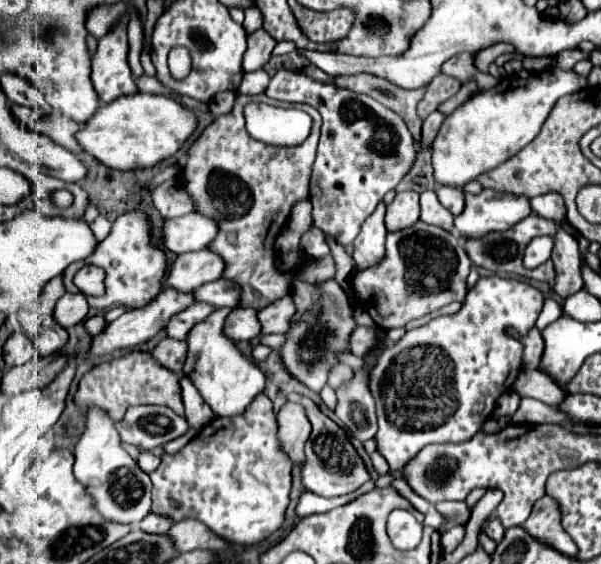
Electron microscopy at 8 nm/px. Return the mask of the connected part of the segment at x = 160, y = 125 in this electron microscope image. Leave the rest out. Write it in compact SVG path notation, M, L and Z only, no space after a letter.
M139 92L133 96L121 96L111 104L101 104L87 126L77 132L77 142L87 154L95 156L109 168L153 168L177 154L197 130L197 124L199 120L195 112L169 96Z

